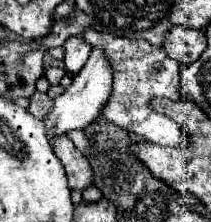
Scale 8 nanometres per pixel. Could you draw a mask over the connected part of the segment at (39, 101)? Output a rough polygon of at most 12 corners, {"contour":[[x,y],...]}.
{"contour":[[45,92],[31,96],[29,112],[43,118],[49,112],[51,98]]}

